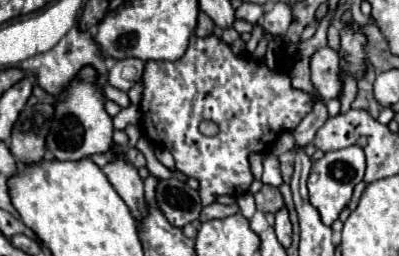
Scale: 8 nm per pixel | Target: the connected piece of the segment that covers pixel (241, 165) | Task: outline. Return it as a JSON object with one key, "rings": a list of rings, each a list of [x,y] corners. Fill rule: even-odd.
{"rings":[[[193,35],[191,41],[189,41],[187,53],[185,53],[179,61],[173,61],[173,63],[169,63],[169,61],[147,61],[141,81],[143,81],[143,95],[141,95],[141,103],[139,103],[139,109],[141,109],[141,123],[139,123],[139,129],[141,129],[143,137],[147,137],[151,143],[161,145],[161,147],[165,147],[167,151],[171,151],[171,155],[175,157],[177,171],[181,171],[185,177],[193,177],[193,179],[199,181],[197,193],[199,193],[203,205],[211,205],[211,203],[213,203],[217,197],[221,197],[221,195],[239,197],[239,195],[247,193],[247,191],[249,191],[249,185],[255,181],[255,177],[253,177],[253,173],[251,173],[251,165],[249,165],[249,155],[251,155],[253,151],[257,151],[257,153],[267,153],[281,131],[291,131],[291,129],[295,129],[295,127],[301,123],[301,119],[309,113],[309,95],[303,93],[303,91],[299,91],[299,89],[295,89],[295,87],[291,85],[291,79],[289,79],[287,69],[269,71],[263,61],[255,61],[255,59],[251,61],[251,59],[247,59],[247,57],[237,57],[237,55],[231,53],[229,45],[223,43],[223,41],[219,41],[215,35],[213,35],[213,37],[205,37],[205,39]],[[203,119],[211,119],[211,121],[215,121],[215,123],[219,125],[219,133],[217,133],[215,137],[205,137],[205,135],[197,133],[197,127],[199,127],[199,123],[201,123]]]}

